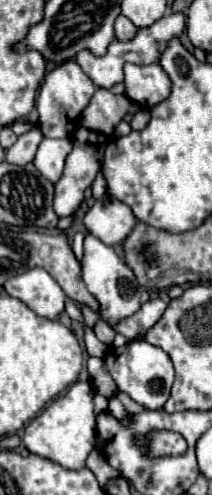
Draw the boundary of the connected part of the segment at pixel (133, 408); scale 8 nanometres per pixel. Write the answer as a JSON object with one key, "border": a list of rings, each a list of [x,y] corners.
{"border":[[[119,392],[116,396],[124,405],[125,409],[131,414],[135,415],[145,411],[145,409],[133,401],[127,394]]]}

